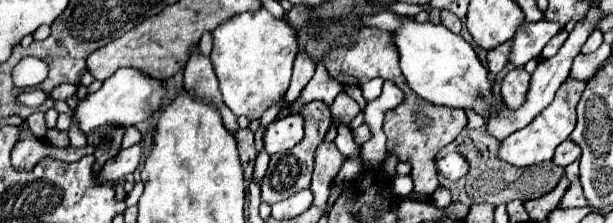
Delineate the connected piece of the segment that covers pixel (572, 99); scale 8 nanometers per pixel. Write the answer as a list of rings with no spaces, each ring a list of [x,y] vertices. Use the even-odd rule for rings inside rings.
[[[569,75],[567,81],[557,89],[555,101],[547,109],[543,109],[527,127],[523,127],[521,131],[511,133],[509,137],[505,137],[501,141],[499,159],[507,161],[507,163],[511,163],[515,167],[527,167],[527,165],[549,161],[553,157],[553,153],[555,153],[555,147],[559,143],[563,143],[571,135],[571,131],[575,129],[575,107],[579,103],[579,97],[581,97],[585,85],[587,85],[587,81],[575,81]]]

